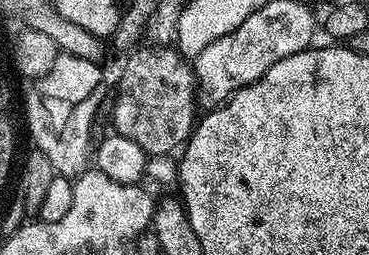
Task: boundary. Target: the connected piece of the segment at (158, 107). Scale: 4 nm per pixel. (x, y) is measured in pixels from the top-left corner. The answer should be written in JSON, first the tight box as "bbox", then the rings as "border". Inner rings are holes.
{"bbox":[113,46,199,156],"border":[[[141,46],[134,49],[124,60],[126,62],[119,78],[119,94],[113,108],[114,131],[135,141],[147,155],[164,156],[174,153],[186,143],[197,122],[195,110],[197,102],[199,103],[199,85],[192,63],[173,46],[165,49]]]}

